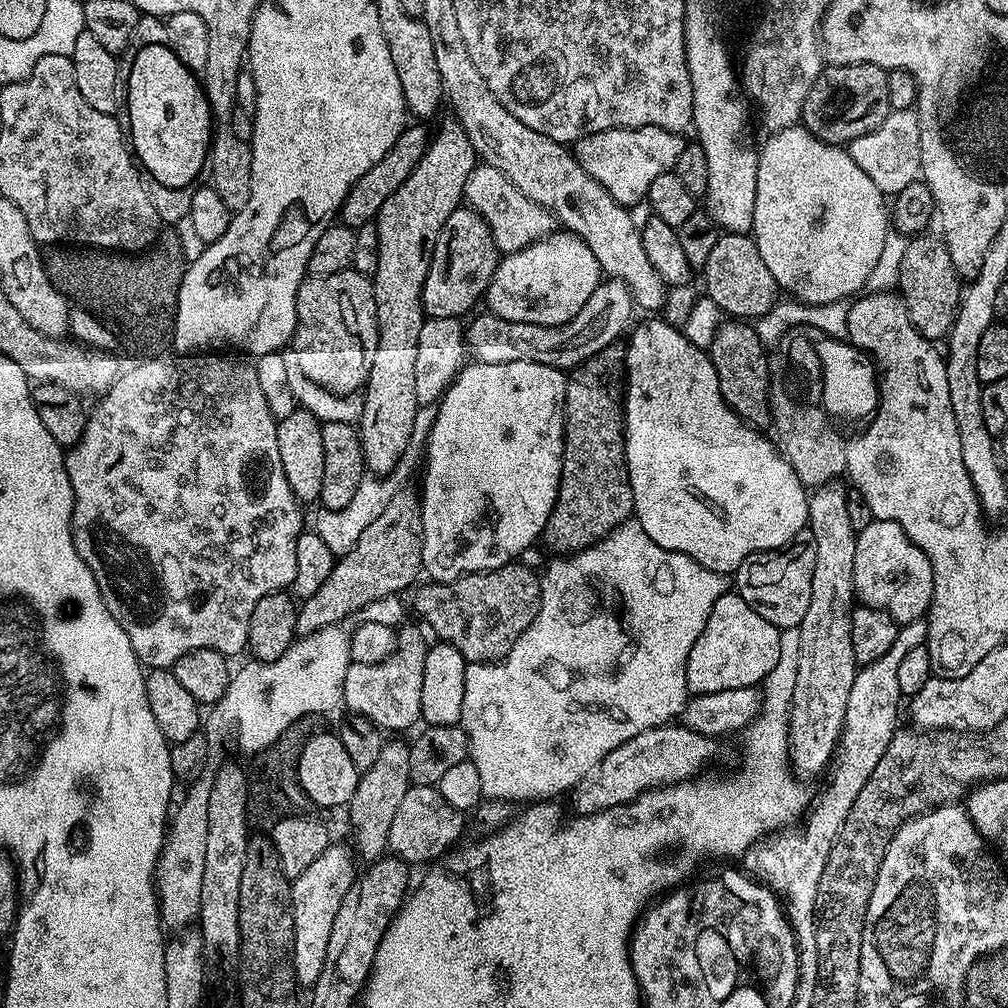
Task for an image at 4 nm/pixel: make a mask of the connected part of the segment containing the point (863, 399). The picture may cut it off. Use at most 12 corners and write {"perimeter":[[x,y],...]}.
{"perimeter":[[817,341],[824,411],[871,417],[879,377],[849,341]]}

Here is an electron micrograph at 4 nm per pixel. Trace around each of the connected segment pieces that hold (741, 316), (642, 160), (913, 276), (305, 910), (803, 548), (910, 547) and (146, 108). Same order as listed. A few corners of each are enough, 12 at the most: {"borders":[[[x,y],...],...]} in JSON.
{"borders":[[[724,232],[702,270],[725,317],[756,322],[777,304],[751,235]],[[658,126],[575,141],[582,170],[619,204],[647,197],[685,143]],[[917,234],[898,295],[910,322],[940,342],[960,309],[962,278],[939,235]],[[329,843],[292,880],[296,982],[322,974],[358,867]],[[814,534],[750,554],[734,591],[766,622],[799,629]],[[898,522],[856,533],[852,591],[899,625],[932,605],[930,558]],[[167,43],[126,68],[139,167],[184,188],[210,155],[214,117]]]}

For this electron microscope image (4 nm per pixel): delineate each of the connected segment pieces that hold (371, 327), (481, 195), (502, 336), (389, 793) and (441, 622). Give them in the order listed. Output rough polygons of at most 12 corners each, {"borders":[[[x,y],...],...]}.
{"borders":[[[305,278],[290,348],[311,382],[359,393],[378,350],[371,279]],[[486,163],[464,187],[497,253],[552,235],[552,213]],[[602,281],[564,324],[482,312],[465,343],[482,364],[571,370],[619,341],[635,304]],[[383,743],[348,803],[357,855],[385,855],[411,787],[408,744]],[[520,563],[421,583],[437,641],[499,662],[540,609]]]}

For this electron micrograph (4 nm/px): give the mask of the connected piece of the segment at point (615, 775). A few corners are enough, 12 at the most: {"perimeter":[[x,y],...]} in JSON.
{"perimeter":[[680,722],[642,730],[570,793],[592,816],[699,777],[717,741]]}

